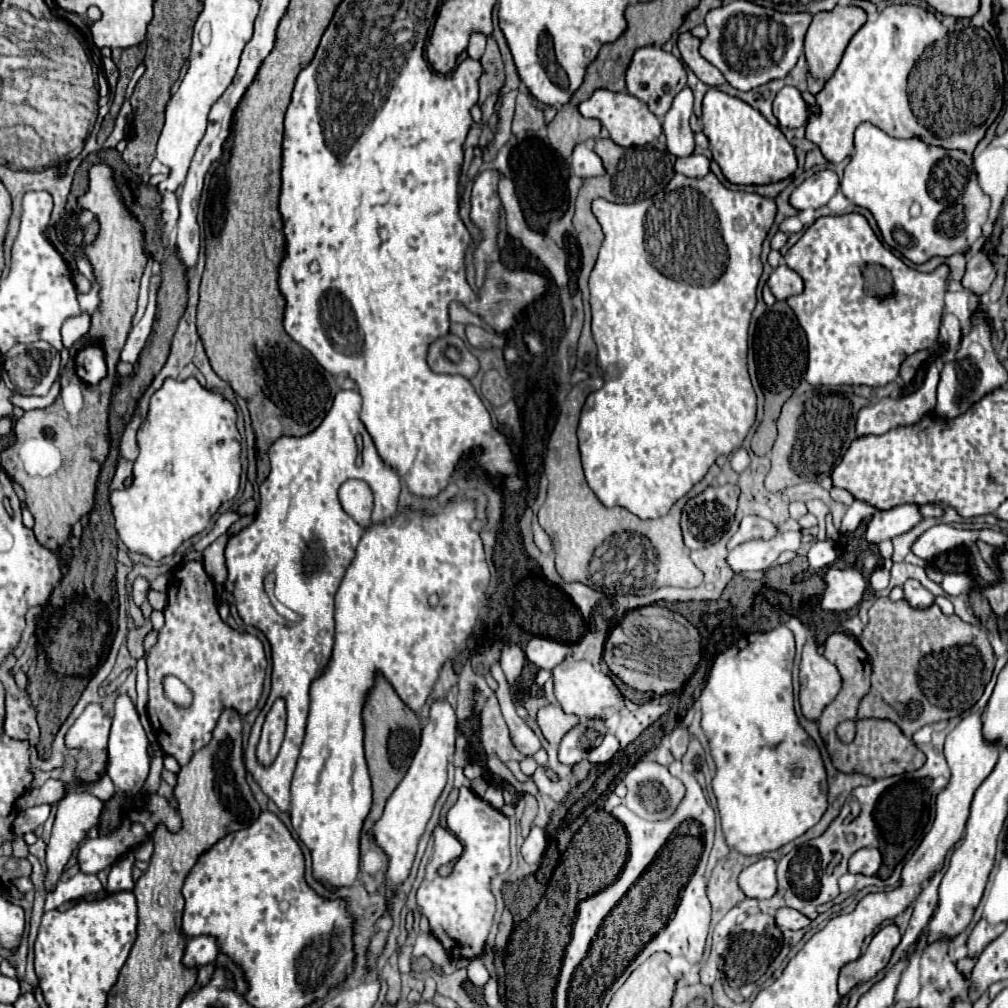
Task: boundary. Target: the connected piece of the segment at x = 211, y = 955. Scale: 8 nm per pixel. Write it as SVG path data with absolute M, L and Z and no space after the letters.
M195 937L187 943L183 965L187 969L201 969L203 965L211 965L217 959L217 945L213 937Z

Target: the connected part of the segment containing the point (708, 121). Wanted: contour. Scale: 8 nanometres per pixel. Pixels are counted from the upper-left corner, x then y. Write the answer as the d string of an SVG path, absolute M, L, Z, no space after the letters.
M709 89L703 99L703 133L709 139L713 159L721 167L725 179L735 185L769 185L783 181L797 169L793 145L785 135L767 123L767 119L737 97L729 97L719 89Z

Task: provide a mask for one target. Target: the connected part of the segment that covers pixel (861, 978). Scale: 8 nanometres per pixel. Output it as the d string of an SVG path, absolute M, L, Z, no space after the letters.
M889 923L883 925L871 939L867 951L857 959L847 963L839 973L839 995L847 995L853 987L873 979L879 971L883 971L891 959L893 949L899 945L901 935L899 929Z

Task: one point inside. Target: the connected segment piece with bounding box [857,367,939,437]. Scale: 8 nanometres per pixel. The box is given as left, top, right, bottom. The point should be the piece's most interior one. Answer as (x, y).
(886, 414)

